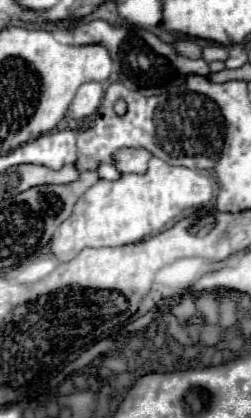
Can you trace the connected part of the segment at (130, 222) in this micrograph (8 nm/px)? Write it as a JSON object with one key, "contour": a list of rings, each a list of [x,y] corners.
{"contour":[[[152,158],[146,174],[124,174],[116,182],[100,180],[100,184],[90,186],[76,202],[72,216],[58,226],[50,240],[50,250],[60,262],[68,262],[86,246],[136,244],[166,230],[184,210],[206,206],[210,200],[212,182],[200,170],[170,166]]]}

